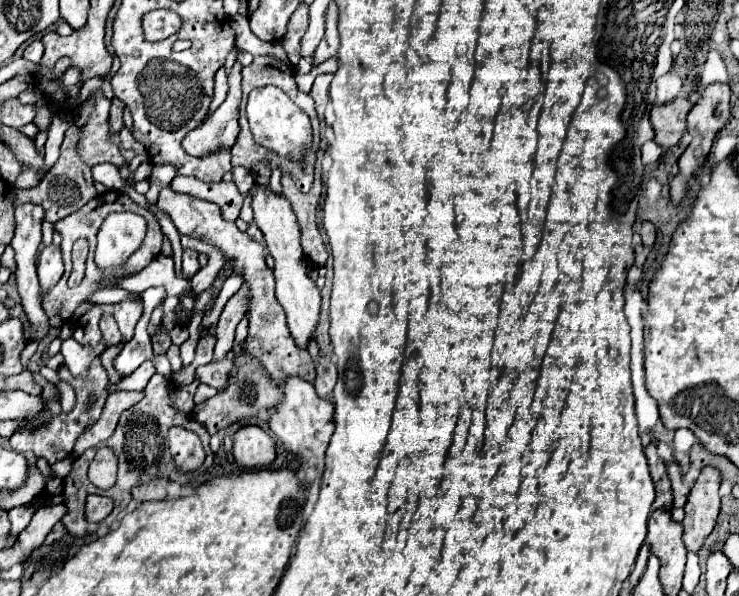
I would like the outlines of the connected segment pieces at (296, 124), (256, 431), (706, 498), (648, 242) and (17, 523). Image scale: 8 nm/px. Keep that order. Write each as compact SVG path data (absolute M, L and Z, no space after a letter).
M267 85L256 88L249 94L246 113L250 129L257 144L277 152L287 158L303 158L311 142L311 122L305 112L301 112L291 99L279 88Z
M243 426L233 438L235 462L245 468L265 468L275 460L275 442L259 426Z
M703 468L695 486L691 488L685 504L683 524L683 542L689 552L699 552L705 538L711 534L717 514L719 514L719 484L715 468Z
M641 222L639 234L641 234L641 238L643 238L643 244L645 244L647 248L651 248L653 242L655 242L655 226L653 226L651 222Z
M25 504L25 506L19 506L19 508L13 508L9 510L9 520L11 520L11 528L13 528L13 534L19 534L27 528L27 524L31 522L35 514L35 508L31 504Z

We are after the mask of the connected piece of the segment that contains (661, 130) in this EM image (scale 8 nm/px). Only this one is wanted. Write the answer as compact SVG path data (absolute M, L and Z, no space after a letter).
M675 98L667 104L653 104L651 110L651 126L655 130L655 142L659 146L671 148L675 146L685 132L685 118L691 110L691 102L687 98Z

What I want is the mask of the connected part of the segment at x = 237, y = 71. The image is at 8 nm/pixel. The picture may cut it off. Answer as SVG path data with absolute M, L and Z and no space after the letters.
M241 62L227 72L229 92L225 102L209 114L195 130L191 130L181 146L189 156L205 158L217 150L231 150L239 136L239 104L241 104Z

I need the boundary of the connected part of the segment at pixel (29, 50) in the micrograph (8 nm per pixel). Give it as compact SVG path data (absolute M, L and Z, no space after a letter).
M33 40L27 48L25 48L25 52L23 52L23 56L29 60L29 62L39 62L41 60L41 56L43 56L43 44L41 44L41 40Z

